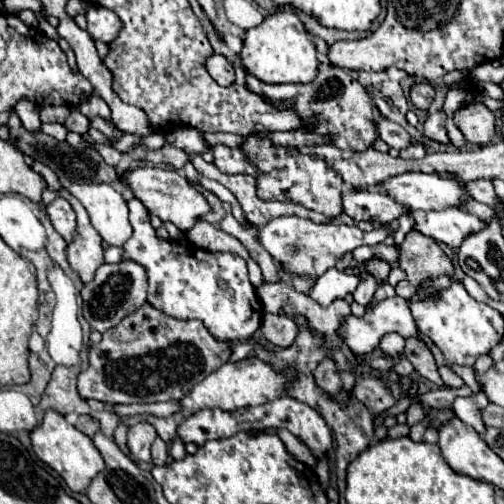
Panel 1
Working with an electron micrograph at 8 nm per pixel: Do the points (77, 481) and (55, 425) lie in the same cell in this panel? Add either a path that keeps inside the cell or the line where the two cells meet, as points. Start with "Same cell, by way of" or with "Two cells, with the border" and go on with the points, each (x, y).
Same cell, by way of (75, 452)

